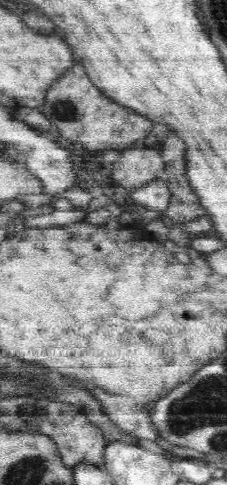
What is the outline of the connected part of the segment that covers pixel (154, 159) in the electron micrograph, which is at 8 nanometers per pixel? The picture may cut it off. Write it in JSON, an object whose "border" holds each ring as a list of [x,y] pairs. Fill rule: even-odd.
{"border":[[[140,144],[126,149],[121,153],[120,160],[109,167],[112,178],[127,194],[161,178],[164,166],[160,151]]]}

